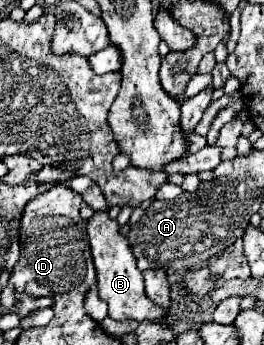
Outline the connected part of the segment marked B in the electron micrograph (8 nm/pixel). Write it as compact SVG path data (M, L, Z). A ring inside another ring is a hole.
M96 210L94 216L86 222L88 228L88 238L90 238L90 248L94 256L94 266L96 266L96 276L98 276L98 290L100 298L106 300L108 304L108 316L112 320L124 320L124 318L134 318L134 320L150 320L158 322L162 316L168 314L166 308L160 308L152 304L152 300L146 298L144 294L144 278L142 272L136 266L136 258L132 254L130 242L126 236L118 232L118 222L108 216L108 212Z

